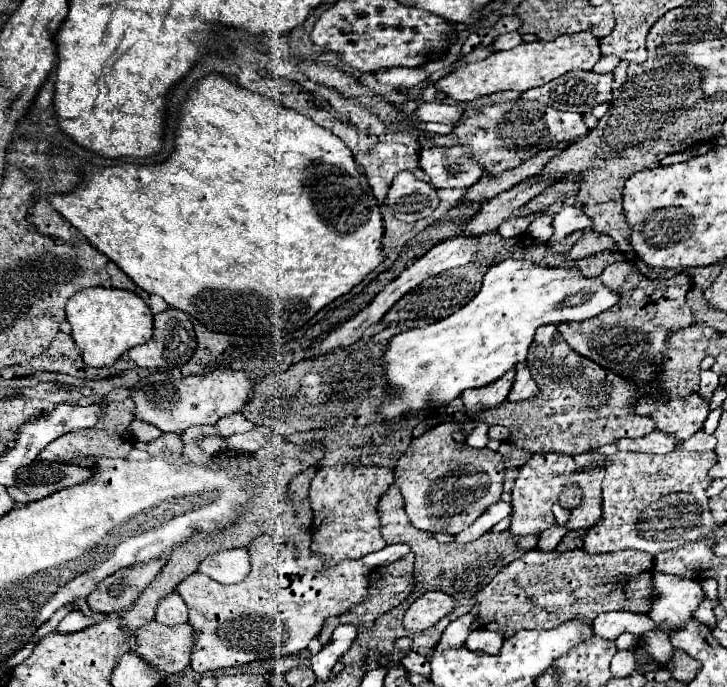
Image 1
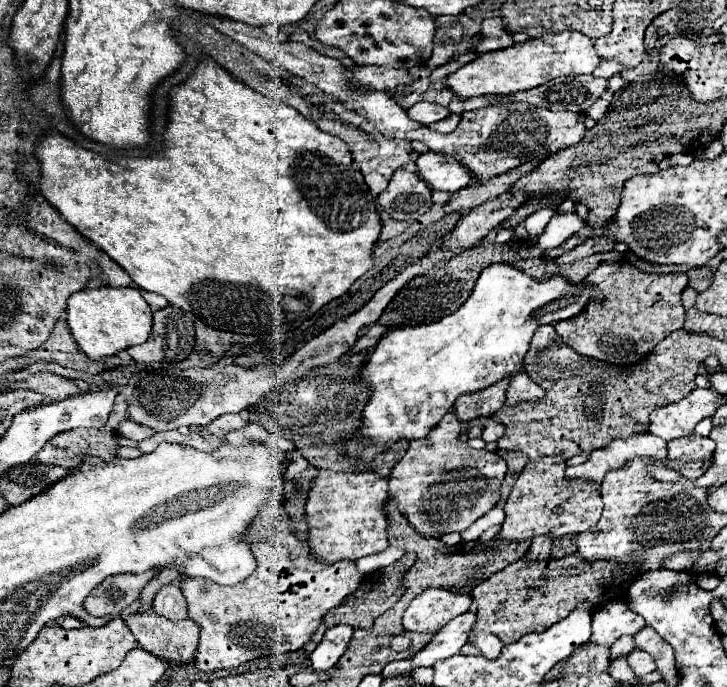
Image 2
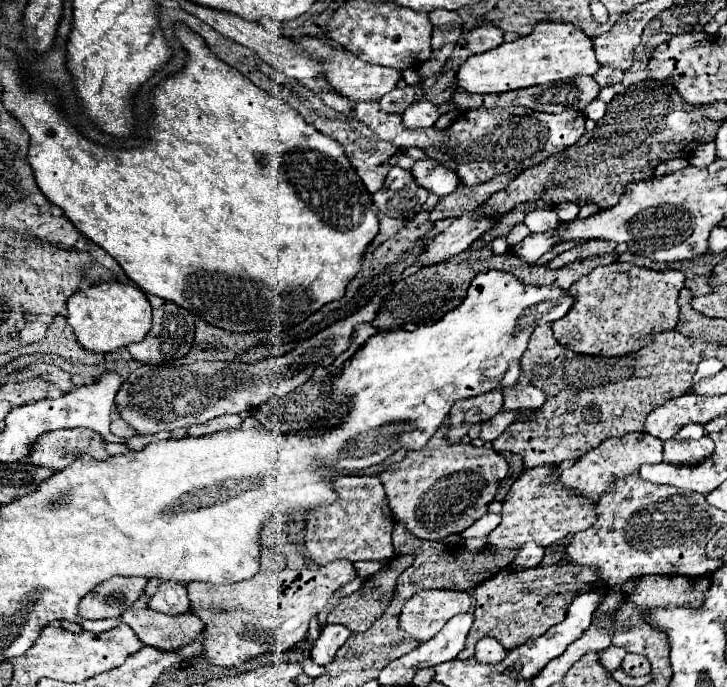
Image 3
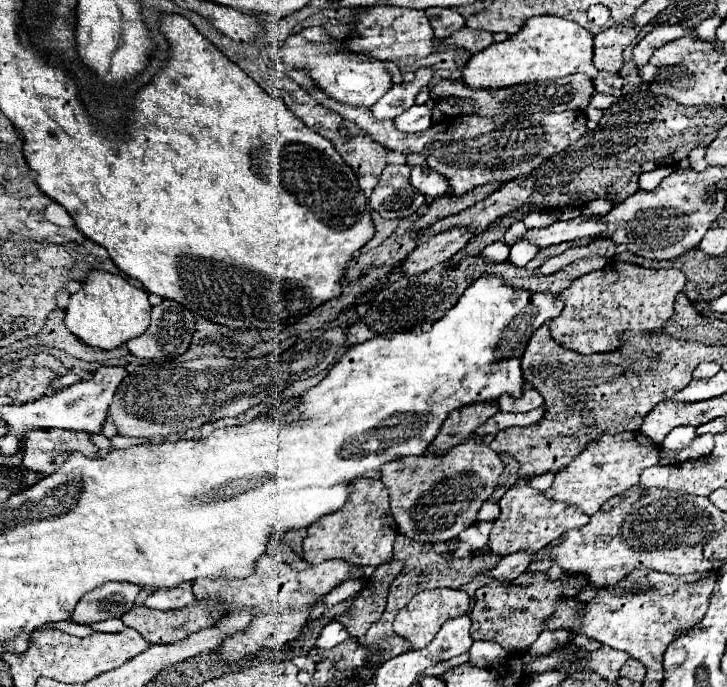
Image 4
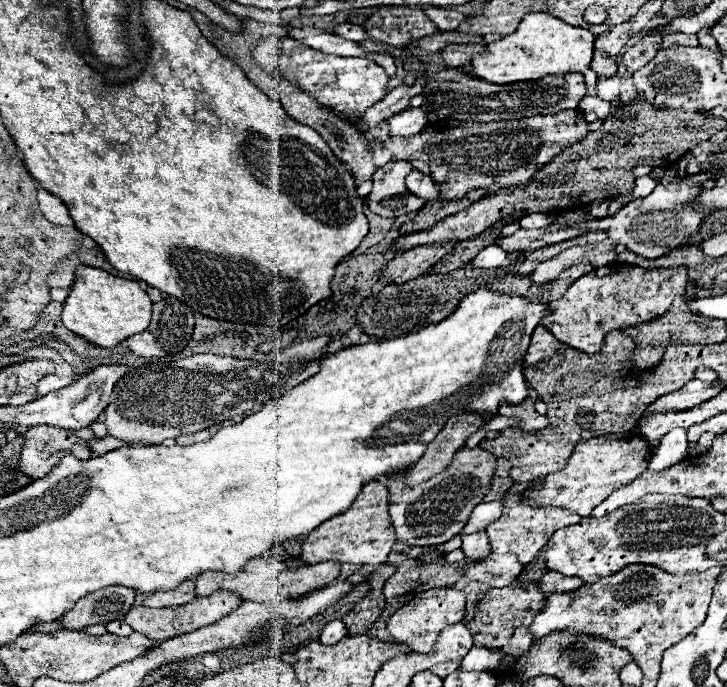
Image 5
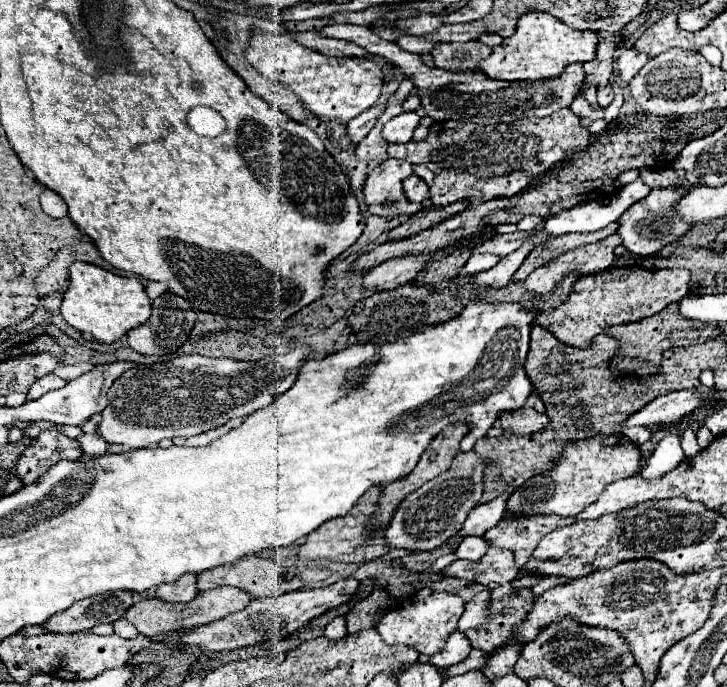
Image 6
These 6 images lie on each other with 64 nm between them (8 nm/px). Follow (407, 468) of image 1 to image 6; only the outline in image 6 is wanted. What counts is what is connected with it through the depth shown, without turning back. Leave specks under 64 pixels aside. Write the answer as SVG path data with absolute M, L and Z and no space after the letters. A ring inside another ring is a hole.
M476 452L456 454L452 466L444 474L426 482L418 492L412 492L400 508L396 508L384 536L386 544L390 548L404 548L412 552L430 552L440 548L448 538L458 534L468 512L478 504L482 496L482 476L484 462Z

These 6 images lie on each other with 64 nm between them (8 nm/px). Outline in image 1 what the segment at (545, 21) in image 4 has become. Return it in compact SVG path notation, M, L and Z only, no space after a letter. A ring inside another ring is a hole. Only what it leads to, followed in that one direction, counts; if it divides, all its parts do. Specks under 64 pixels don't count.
M576 32L576 34L562 34L556 40L544 42L536 40L530 44L518 44L516 48L508 52L494 52L482 62L476 64L466 64L444 78L436 82L436 88L444 92L448 98L456 102L470 102L478 96L494 94L494 92L506 92L506 90L516 90L516 92L526 92L530 88L542 86L566 72L572 70L592 70L594 64L602 58L600 48L598 48L598 38L594 38L588 32Z

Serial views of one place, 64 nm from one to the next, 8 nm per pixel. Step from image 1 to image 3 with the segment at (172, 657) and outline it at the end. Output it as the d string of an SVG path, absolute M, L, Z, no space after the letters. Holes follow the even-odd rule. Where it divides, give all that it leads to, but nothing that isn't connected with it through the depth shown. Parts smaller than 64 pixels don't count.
M150 608L126 610L122 622L126 622L146 646L162 650L186 646L204 630L204 622L192 610L180 616L168 616Z

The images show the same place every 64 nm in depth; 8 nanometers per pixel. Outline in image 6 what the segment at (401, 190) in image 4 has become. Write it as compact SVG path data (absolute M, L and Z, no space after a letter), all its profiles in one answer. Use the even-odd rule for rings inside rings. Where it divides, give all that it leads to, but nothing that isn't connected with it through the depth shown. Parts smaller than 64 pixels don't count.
M389 158L376 166L362 188L364 204L370 214L394 218L400 214L412 216L422 210L422 204L410 204L402 194L402 180L412 174L412 164Z

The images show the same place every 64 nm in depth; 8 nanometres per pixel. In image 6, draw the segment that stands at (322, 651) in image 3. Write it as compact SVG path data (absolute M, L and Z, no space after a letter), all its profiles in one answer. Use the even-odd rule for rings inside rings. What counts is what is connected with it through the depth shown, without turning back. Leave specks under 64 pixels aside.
M336 616L336 618L326 626L324 636L330 638L330 640L344 638L344 636L346 636L346 620L344 620L344 616Z

